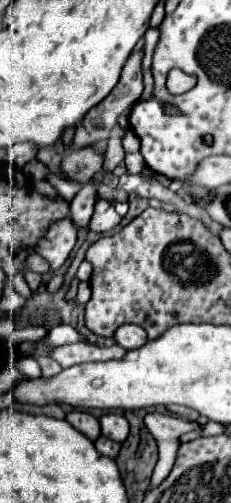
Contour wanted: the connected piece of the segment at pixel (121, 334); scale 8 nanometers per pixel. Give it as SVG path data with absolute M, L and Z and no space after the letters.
M125 323L125 325L121 325L121 327L115 331L113 339L115 339L115 343L117 343L119 347L123 347L123 349L129 351L129 349L141 347L141 345L147 341L147 335L145 335L145 331L143 331L139 325Z

